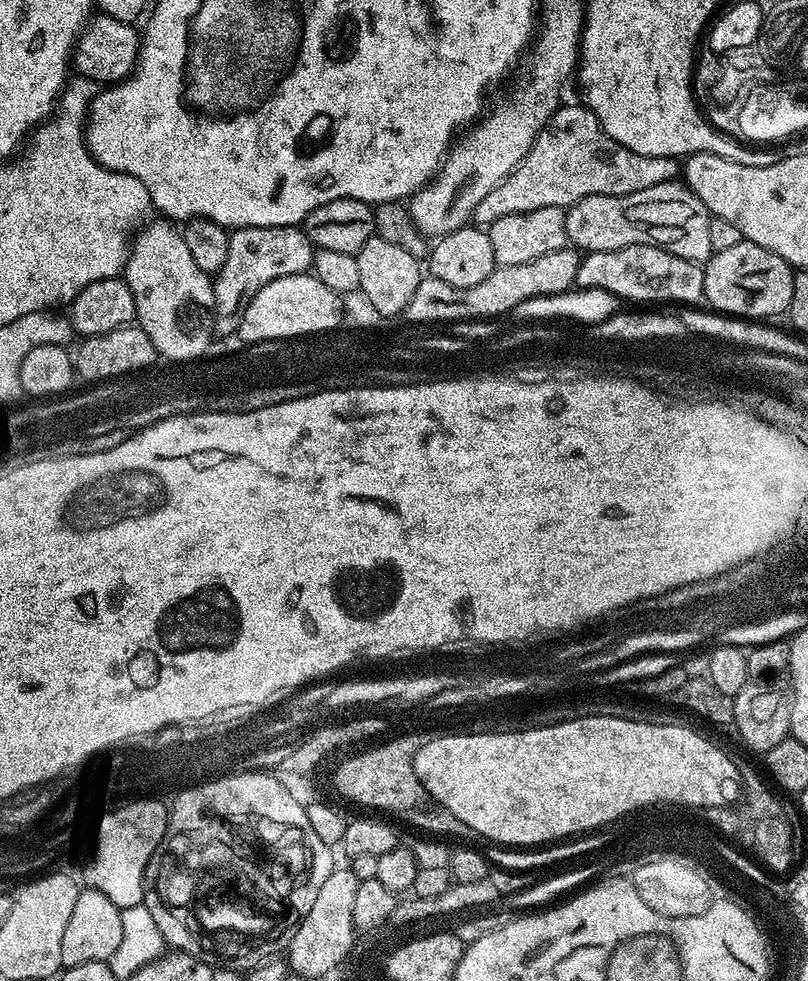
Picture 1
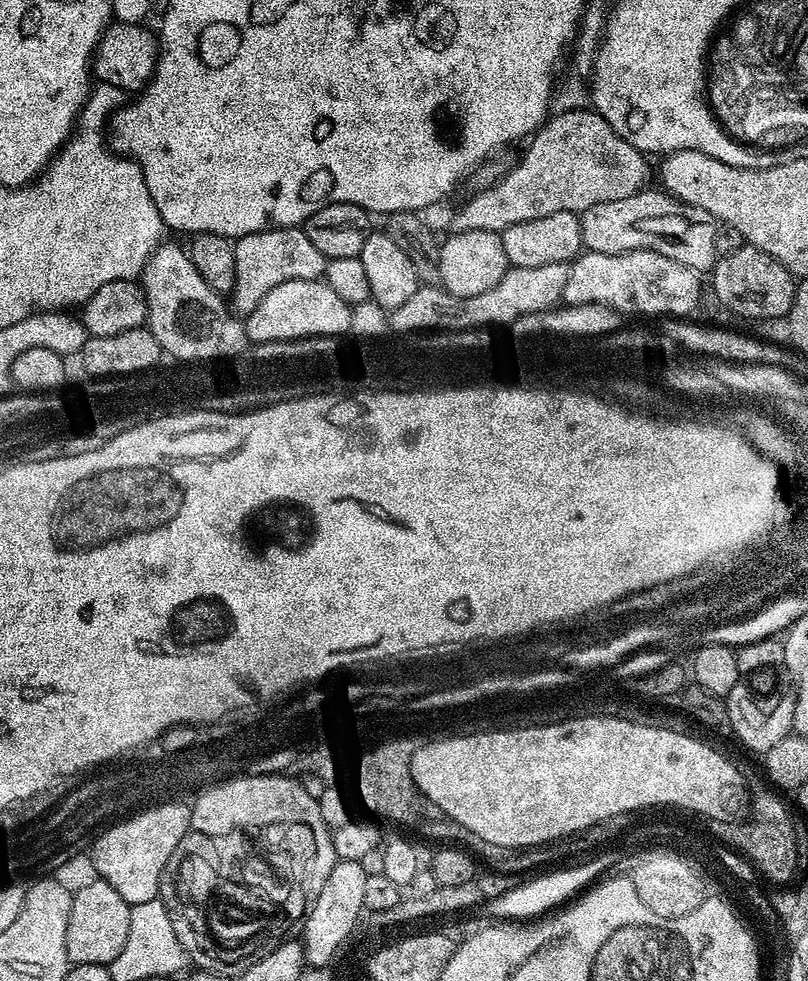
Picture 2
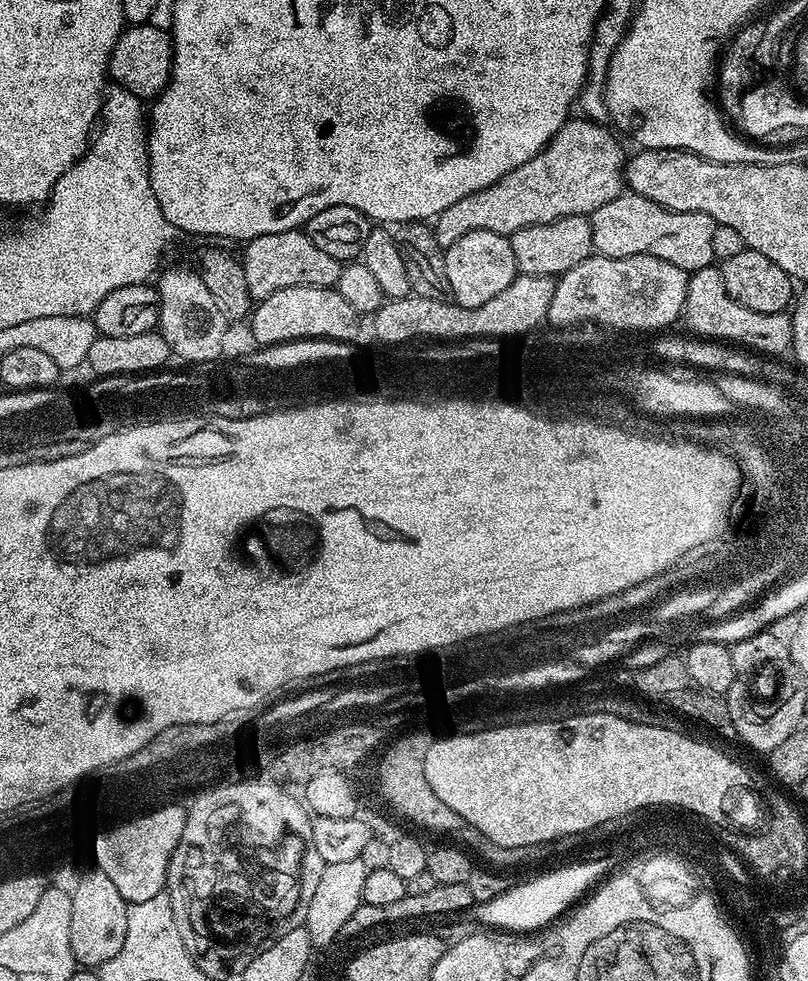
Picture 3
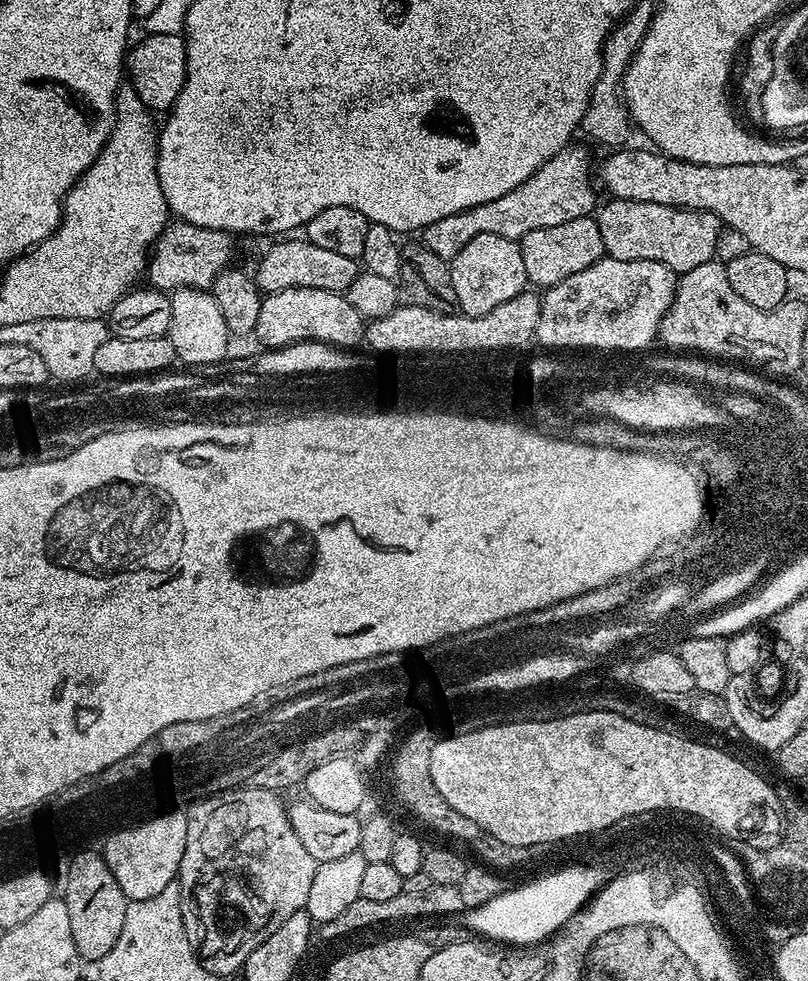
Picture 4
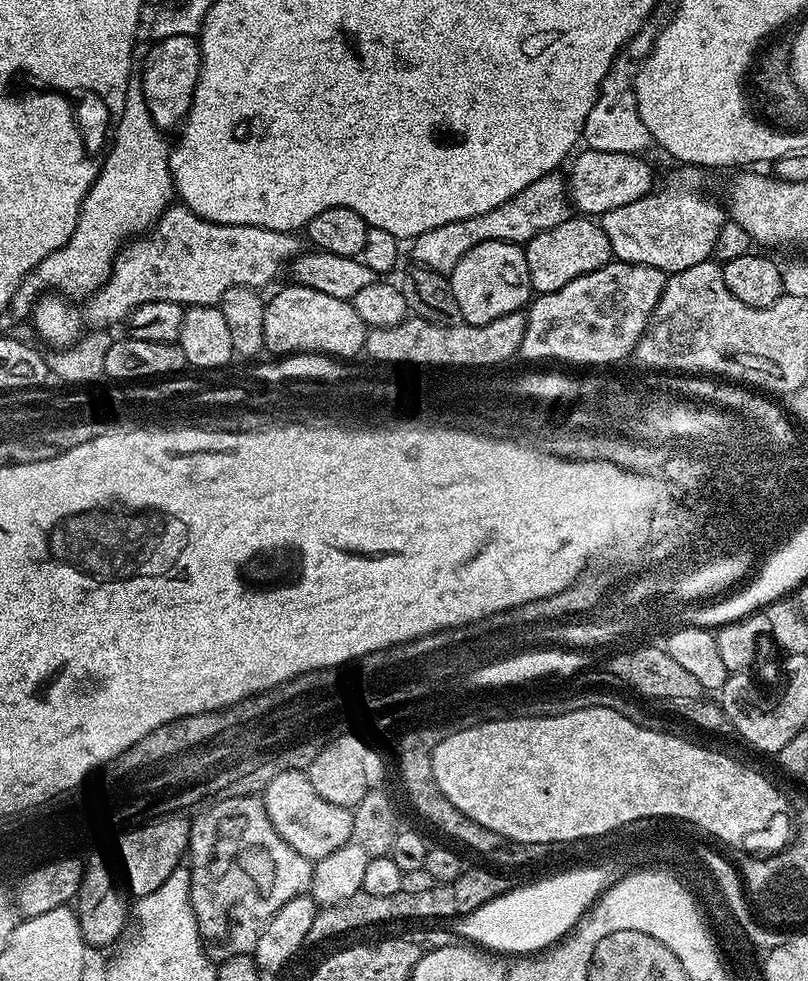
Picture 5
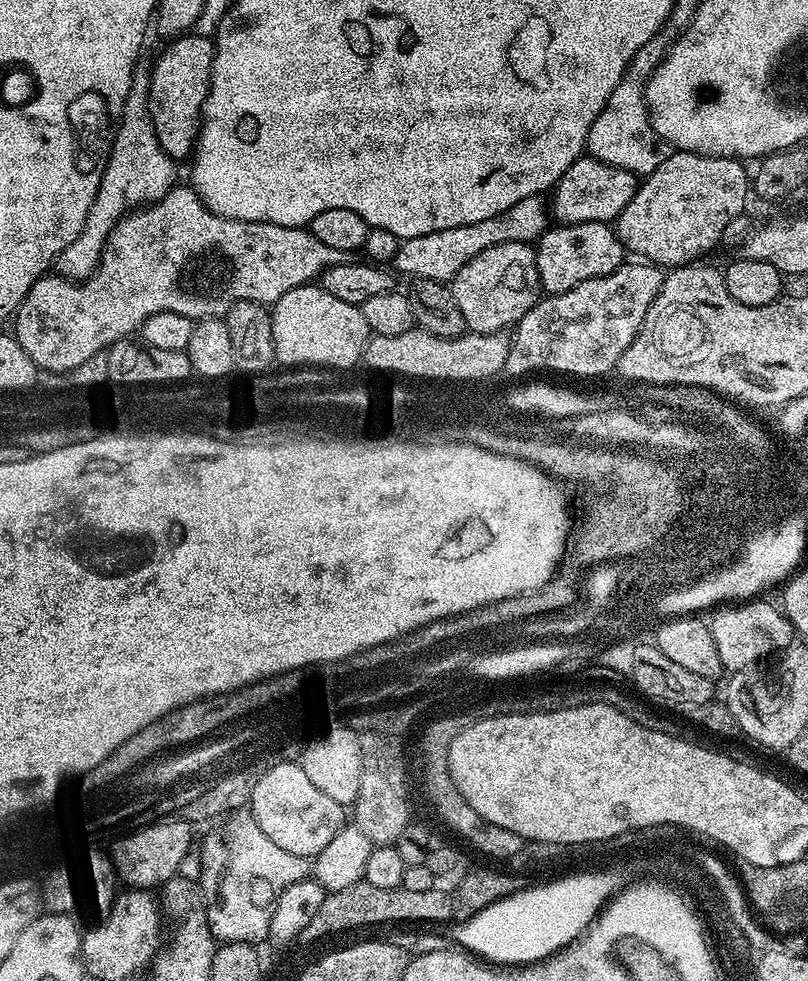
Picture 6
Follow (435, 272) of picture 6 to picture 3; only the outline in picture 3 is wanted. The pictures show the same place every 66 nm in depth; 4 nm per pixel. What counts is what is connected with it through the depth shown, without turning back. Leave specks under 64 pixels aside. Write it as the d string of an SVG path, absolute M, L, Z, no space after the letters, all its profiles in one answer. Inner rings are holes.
M569 118L530 162L507 172L489 188L458 198L454 206L446 206L434 220L440 245L449 248L458 238L470 234L470 230L494 230L494 234L511 237L526 226L538 226L567 216L591 217L598 206L614 202L626 188L626 151L616 141L617 133L611 127L604 127L608 126L595 120Z

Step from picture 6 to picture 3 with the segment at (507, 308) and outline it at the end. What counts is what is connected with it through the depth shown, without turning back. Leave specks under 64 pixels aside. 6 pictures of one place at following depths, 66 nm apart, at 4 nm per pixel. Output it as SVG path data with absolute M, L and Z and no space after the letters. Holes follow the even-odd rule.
M470 230L470 234L445 248L444 261L451 299L467 308L482 306L482 302L490 302L490 298L502 294L502 290L506 290L506 286L510 286L518 274L511 239L494 234L494 230Z

